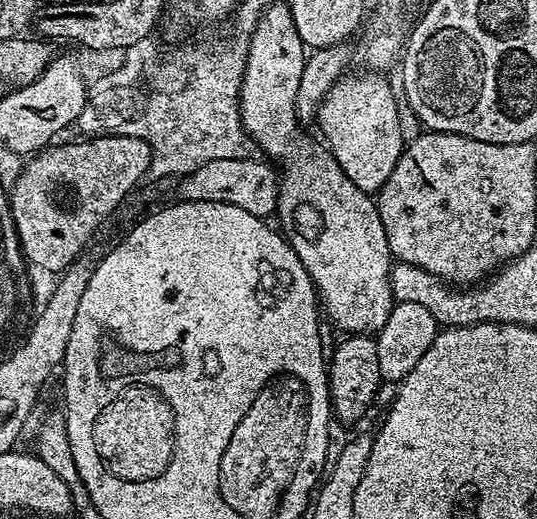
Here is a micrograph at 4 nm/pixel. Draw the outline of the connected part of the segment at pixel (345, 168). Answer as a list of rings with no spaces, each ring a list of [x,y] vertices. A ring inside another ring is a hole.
[[[348,72],[333,83],[316,108],[315,125],[320,126],[319,137],[334,160],[338,160],[342,172],[346,172],[362,192],[375,195],[386,180],[390,180],[390,172],[394,164],[398,164],[406,137],[400,127],[401,103],[397,91],[395,94],[391,84],[379,73],[363,73]]]

